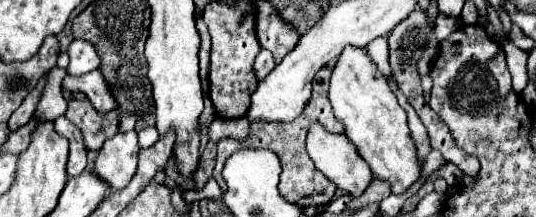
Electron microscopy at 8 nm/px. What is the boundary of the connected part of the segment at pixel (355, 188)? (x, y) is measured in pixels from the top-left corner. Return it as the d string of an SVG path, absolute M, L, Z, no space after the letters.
M313 122L311 128L309 128L309 134L307 134L307 154L311 156L311 160L315 162L315 166L343 192L349 192L351 196L359 196L367 184L371 182L373 174L367 166L367 162L359 156L357 148L347 140L345 134L333 134L329 132L323 124L319 122Z

